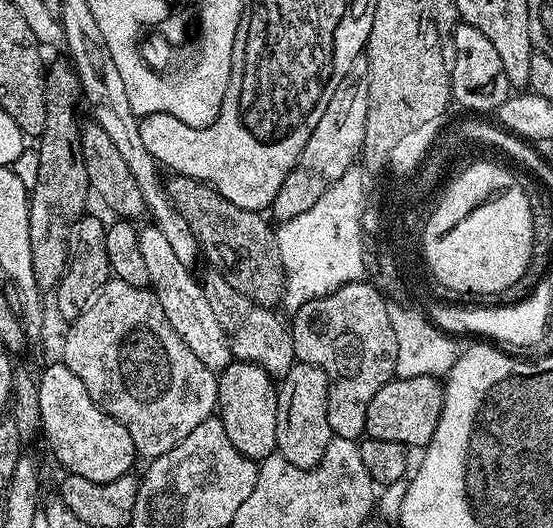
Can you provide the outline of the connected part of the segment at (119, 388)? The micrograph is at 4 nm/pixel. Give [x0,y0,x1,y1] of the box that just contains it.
[59,280,218,460]

